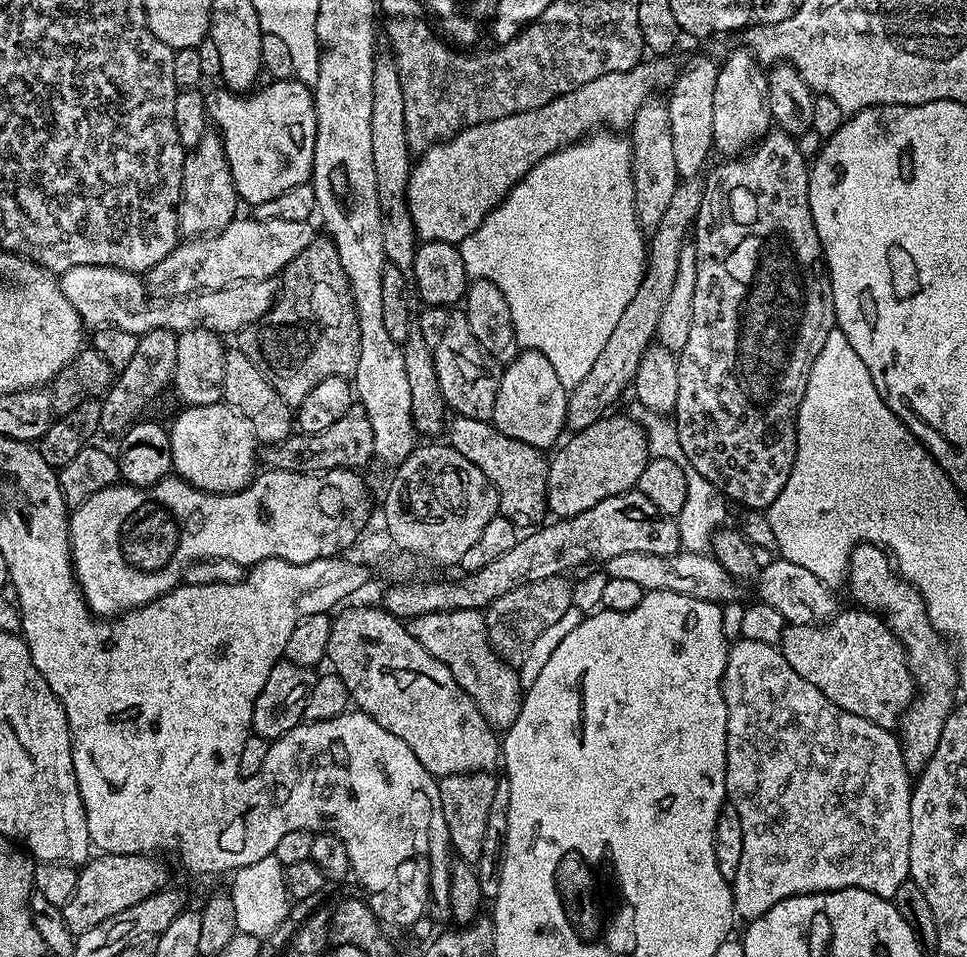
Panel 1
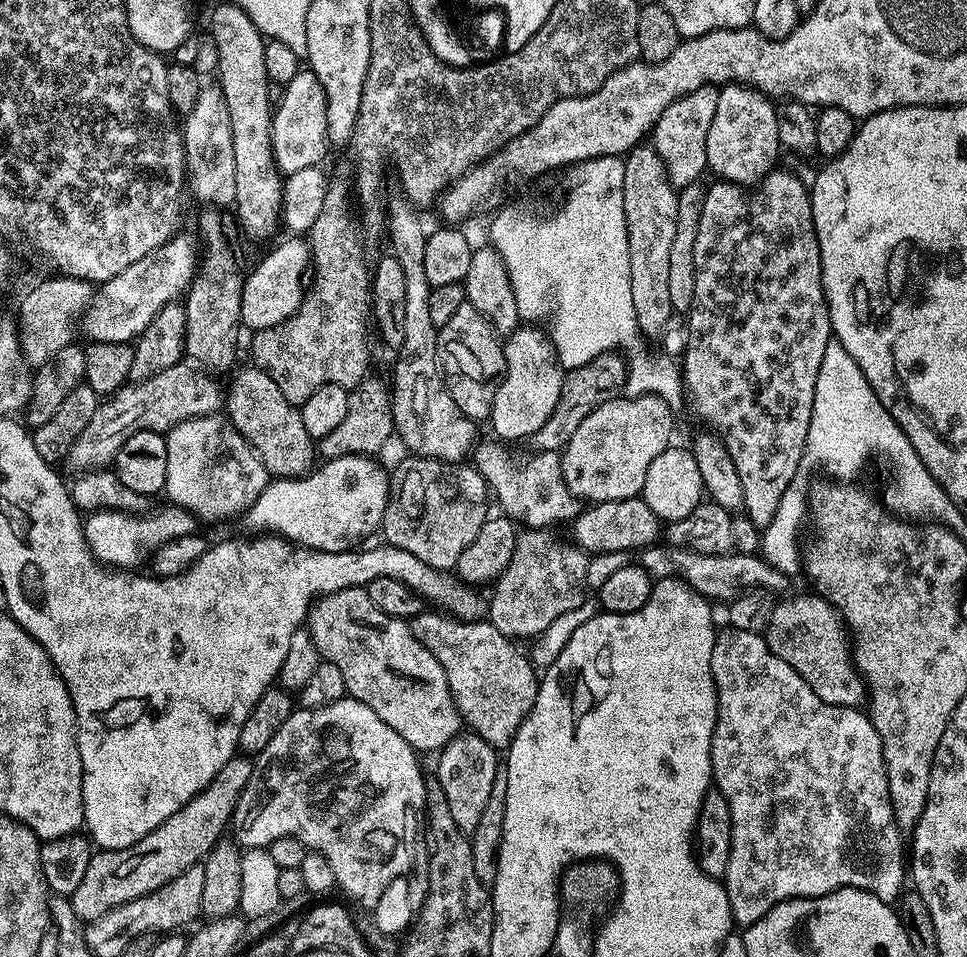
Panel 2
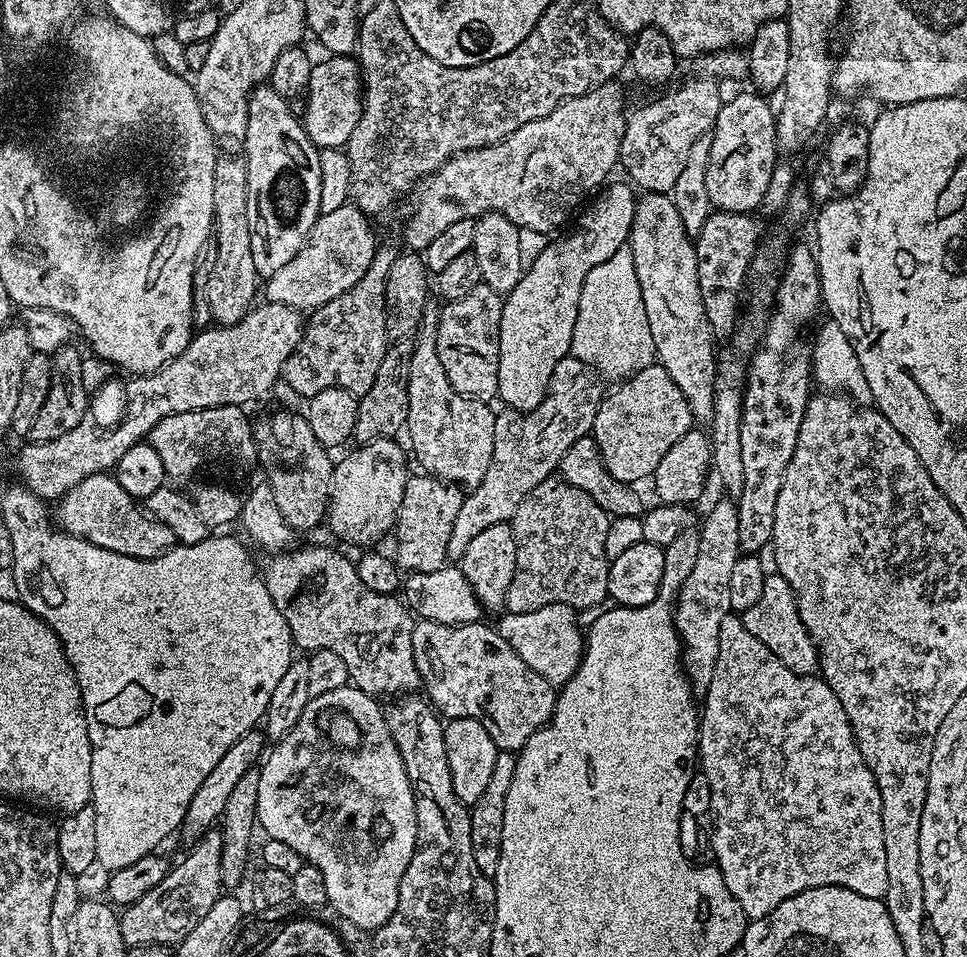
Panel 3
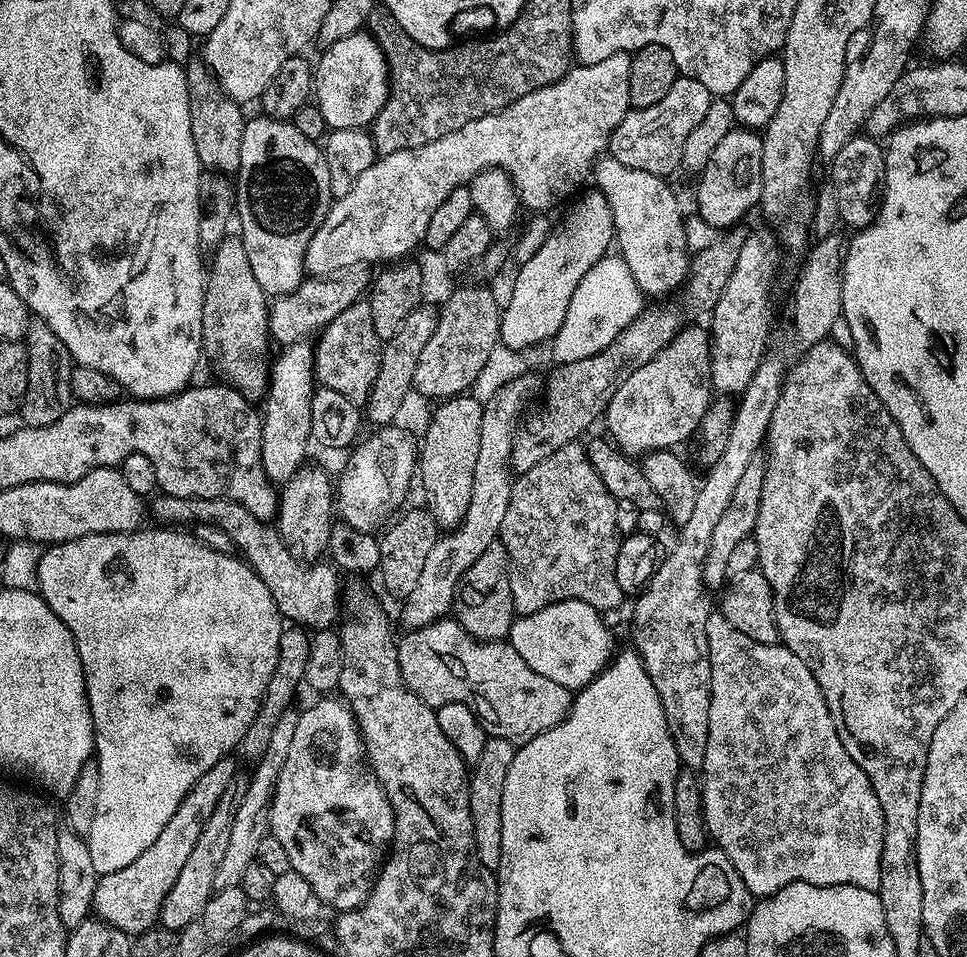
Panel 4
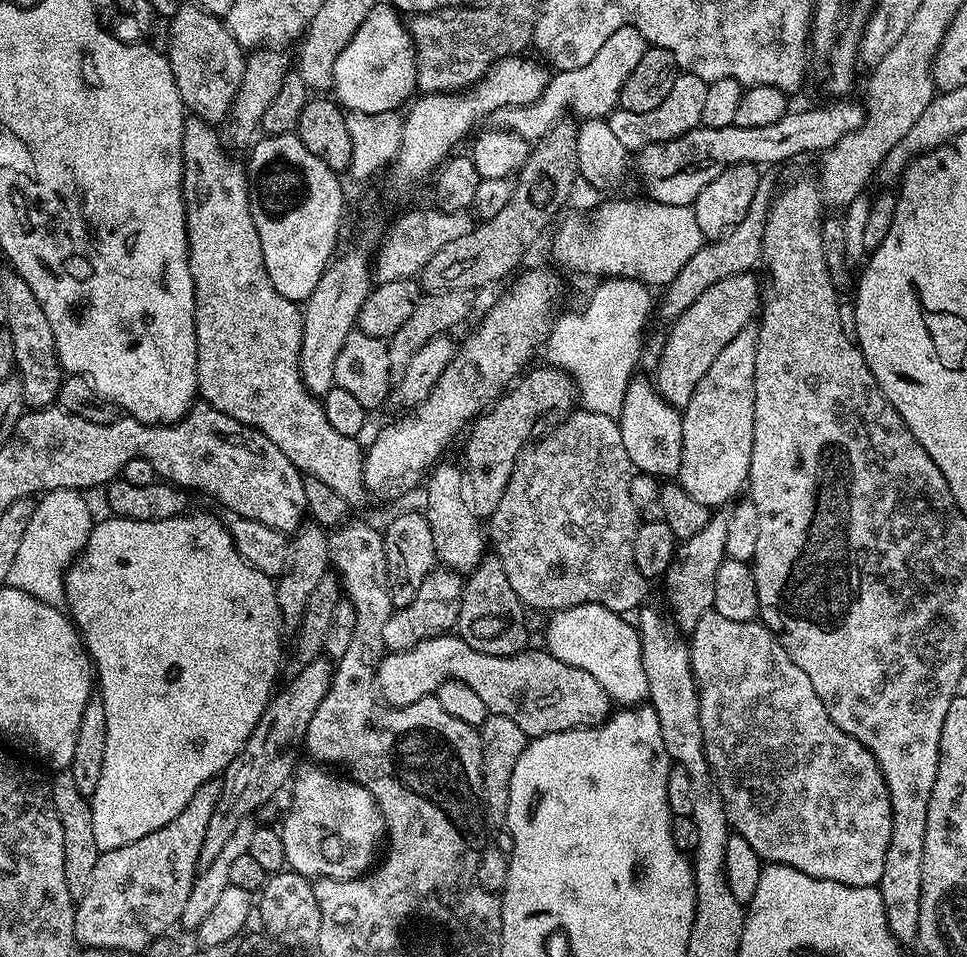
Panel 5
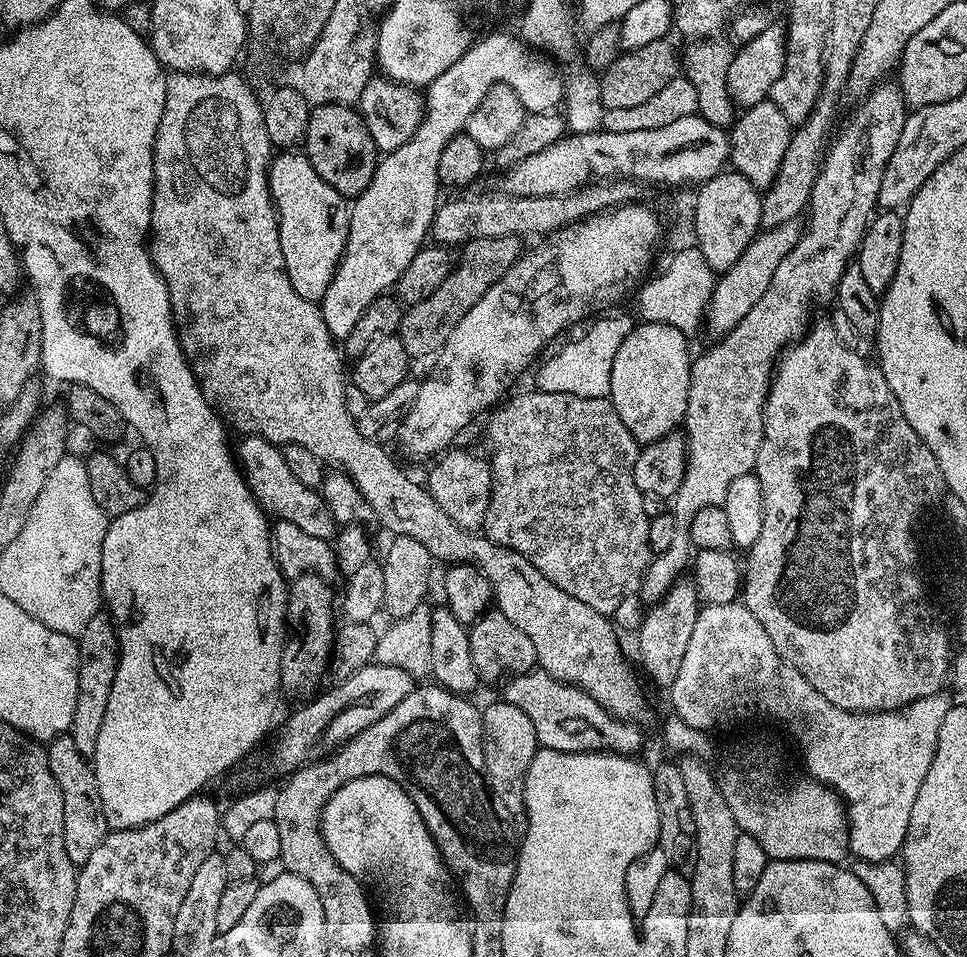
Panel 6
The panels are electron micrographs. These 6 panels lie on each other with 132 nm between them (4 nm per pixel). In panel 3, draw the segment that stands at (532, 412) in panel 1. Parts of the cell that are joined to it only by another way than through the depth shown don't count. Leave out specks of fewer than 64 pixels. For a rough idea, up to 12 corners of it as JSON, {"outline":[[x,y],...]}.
{"outline":[[601,187],[503,297],[496,396],[532,412],[638,196]]}

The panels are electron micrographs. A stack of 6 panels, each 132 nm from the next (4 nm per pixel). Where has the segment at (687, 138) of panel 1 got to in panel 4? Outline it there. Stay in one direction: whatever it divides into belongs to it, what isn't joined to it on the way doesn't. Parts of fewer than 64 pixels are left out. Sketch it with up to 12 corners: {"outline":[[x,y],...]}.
{"outline":[[681,75],[666,98],[633,107],[611,159],[671,177],[713,99]]}

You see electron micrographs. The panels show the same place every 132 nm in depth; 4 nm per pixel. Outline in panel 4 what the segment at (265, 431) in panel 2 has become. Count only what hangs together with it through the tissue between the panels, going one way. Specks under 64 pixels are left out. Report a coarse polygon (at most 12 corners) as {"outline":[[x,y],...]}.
{"outline":[[303,466],[278,492],[275,527],[305,562],[325,555],[334,480]]}

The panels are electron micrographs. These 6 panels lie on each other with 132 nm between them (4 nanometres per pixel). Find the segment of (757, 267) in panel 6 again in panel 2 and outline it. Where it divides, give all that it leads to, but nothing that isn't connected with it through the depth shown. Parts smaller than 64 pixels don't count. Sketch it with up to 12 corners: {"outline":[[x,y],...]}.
{"outline":[[653,394],[602,402],[562,449],[586,502],[639,497],[673,443]]}

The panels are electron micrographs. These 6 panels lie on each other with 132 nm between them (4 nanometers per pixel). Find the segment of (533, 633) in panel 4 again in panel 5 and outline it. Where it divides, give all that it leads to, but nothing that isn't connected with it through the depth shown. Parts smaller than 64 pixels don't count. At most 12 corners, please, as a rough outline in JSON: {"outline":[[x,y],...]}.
{"outline":[[600,603],[547,620],[546,650],[623,707],[649,682],[639,629]]}

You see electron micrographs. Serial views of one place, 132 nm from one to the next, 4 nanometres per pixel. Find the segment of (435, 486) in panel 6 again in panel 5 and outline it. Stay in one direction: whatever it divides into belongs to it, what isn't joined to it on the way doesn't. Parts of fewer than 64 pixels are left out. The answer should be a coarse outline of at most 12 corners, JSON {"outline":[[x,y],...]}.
{"outline":[[525,371],[467,429],[472,509],[491,518],[529,441],[573,411],[572,377]]}

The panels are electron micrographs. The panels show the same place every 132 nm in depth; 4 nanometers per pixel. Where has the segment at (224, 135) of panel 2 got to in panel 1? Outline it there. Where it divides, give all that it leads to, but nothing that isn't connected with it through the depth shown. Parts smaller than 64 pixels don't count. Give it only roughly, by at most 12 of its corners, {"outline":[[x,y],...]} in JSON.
{"outline":[[209,130],[185,155],[180,236],[221,232],[238,197]]}

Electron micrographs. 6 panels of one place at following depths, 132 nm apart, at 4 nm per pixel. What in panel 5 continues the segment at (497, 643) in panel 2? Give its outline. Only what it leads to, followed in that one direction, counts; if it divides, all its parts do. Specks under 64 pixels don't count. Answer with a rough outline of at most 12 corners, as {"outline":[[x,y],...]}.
{"outline":[[459,634],[376,664],[401,708],[447,680],[529,738],[593,728],[613,701],[547,650],[491,656]]}

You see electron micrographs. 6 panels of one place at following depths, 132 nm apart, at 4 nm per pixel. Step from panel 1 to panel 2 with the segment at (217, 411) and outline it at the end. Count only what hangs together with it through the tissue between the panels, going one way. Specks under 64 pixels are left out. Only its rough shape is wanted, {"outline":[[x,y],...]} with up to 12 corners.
{"outline":[[220,414],[166,433],[164,492],[197,521],[243,517],[270,477]]}

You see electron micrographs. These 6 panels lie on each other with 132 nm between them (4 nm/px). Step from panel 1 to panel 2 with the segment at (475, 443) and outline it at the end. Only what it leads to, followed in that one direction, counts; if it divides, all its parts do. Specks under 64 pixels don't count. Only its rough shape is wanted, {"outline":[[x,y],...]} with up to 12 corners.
{"outline":[[495,439],[475,445],[474,467],[499,511],[517,525],[575,521],[582,500],[559,451],[519,468]]}

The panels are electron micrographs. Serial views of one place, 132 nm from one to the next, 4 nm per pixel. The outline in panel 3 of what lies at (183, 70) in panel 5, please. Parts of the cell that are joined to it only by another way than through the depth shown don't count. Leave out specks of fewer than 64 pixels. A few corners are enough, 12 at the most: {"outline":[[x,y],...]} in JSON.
{"outline":[[246,162],[214,166],[217,258],[207,294],[217,325],[253,307]]}

